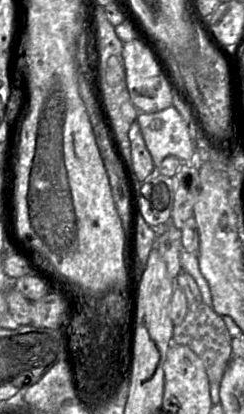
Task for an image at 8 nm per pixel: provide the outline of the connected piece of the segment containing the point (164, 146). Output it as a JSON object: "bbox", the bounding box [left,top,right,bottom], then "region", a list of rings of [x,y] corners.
{"bbox":[136,105,195,167],"region":[[[173,105],[154,113],[138,110],[136,121],[156,167],[169,155],[181,161],[194,161],[195,142],[188,125]]]}

